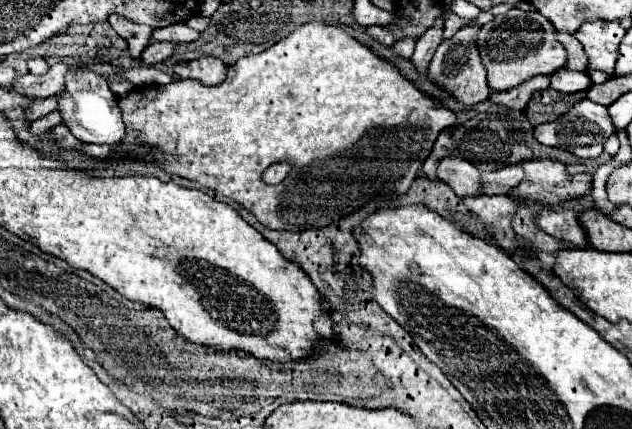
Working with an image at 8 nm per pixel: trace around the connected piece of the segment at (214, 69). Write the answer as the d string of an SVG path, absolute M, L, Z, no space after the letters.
M193 59L175 65L179 79L195 79L203 85L221 85L227 77L227 65L221 59Z

